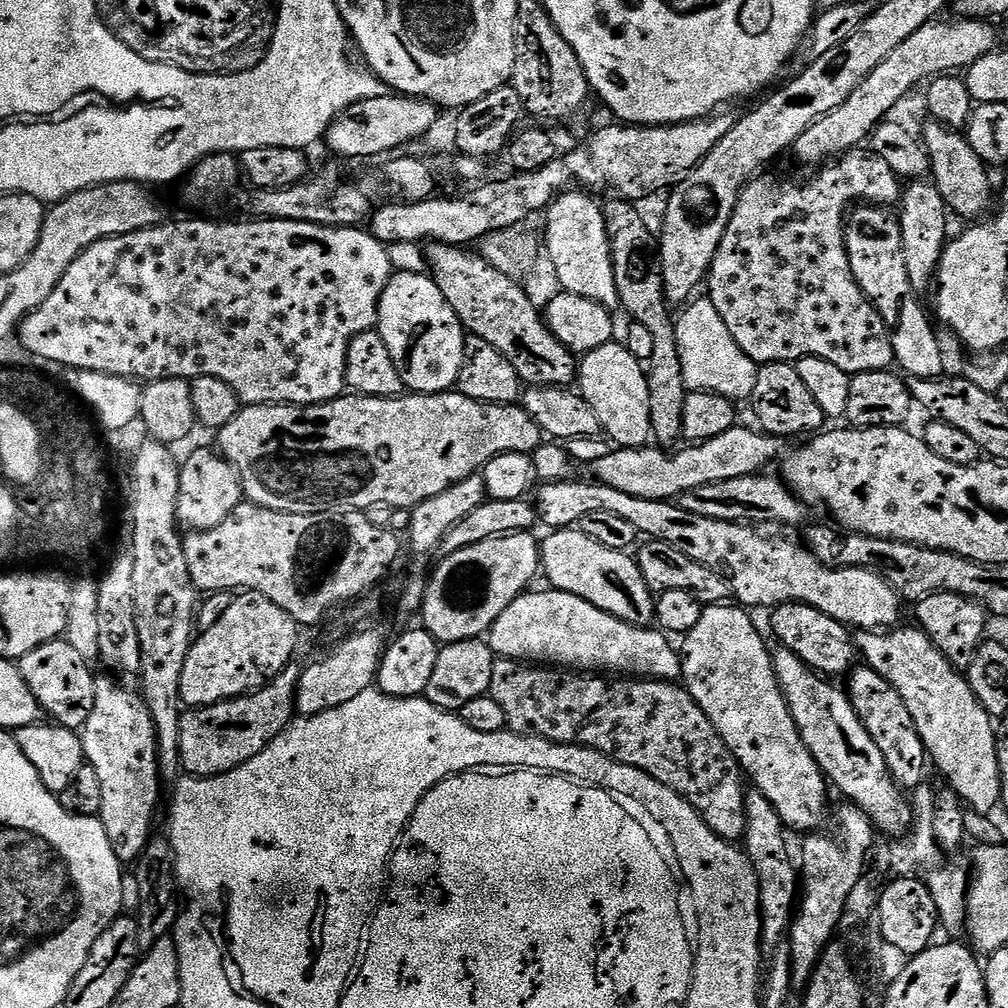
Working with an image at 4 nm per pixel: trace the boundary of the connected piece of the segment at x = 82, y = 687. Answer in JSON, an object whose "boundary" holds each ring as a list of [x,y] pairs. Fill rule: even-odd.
{"boundary":[[[68,638],[51,640],[26,654],[18,661],[22,678],[30,686],[30,694],[38,698],[41,709],[48,712],[53,721],[62,728],[83,729],[86,718],[94,710],[94,694],[97,677],[92,676],[92,668],[84,661],[84,656],[68,641]]]}

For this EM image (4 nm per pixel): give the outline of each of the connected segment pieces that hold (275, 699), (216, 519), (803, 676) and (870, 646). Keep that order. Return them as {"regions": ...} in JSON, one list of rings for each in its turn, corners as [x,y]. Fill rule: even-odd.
{"regions":[[[[289,666],[257,692],[236,700],[223,700],[208,708],[188,710],[180,718],[180,763],[192,778],[221,776],[254,758],[282,730],[288,727],[296,712],[296,687],[301,669]]],[[[200,448],[189,454],[188,461],[180,464],[176,514],[181,525],[189,524],[189,529],[204,532],[223,522],[241,502],[240,477],[219,451]]],[[[783,646],[777,649],[772,652],[772,665],[780,689],[810,754],[818,762],[829,785],[835,791],[837,788],[845,801],[863,810],[871,818],[877,833],[896,836],[892,838],[903,837],[900,835],[913,827],[914,808],[900,785],[892,781],[882,750],[878,750],[866,726],[862,726],[847,691],[843,687],[835,688],[832,685],[835,683],[811,671],[790,649]]],[[[897,627],[895,630],[860,630],[855,633],[854,643],[859,655],[864,656],[863,663],[873,668],[898,694],[902,694],[902,702],[906,702],[906,710],[910,710],[910,718],[914,718],[914,726],[918,726],[918,734],[928,751],[929,761],[945,776],[947,787],[960,796],[963,803],[973,813],[992,814],[1000,802],[1000,771],[998,770],[998,750],[996,749],[996,724],[993,717],[974,698],[974,690],[970,690],[967,679],[946,659],[930,642],[927,634],[919,627]]]]}

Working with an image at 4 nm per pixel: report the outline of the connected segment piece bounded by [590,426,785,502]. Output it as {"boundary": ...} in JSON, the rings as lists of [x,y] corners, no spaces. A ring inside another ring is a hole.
{"boundary":[[[737,426],[726,430],[726,434],[718,434],[718,438],[705,440],[699,446],[681,447],[676,450],[681,452],[673,451],[671,454],[656,446],[609,450],[606,458],[591,461],[591,479],[597,484],[622,490],[622,494],[630,494],[635,500],[672,502],[677,499],[675,496],[704,488],[707,484],[719,486],[727,480],[763,473],[771,460],[779,461],[785,451],[785,441],[752,428]]]}

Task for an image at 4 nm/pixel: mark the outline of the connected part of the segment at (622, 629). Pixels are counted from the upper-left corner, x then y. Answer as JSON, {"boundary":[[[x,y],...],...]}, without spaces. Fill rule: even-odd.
{"boundary":[[[547,590],[548,592],[532,592],[525,591],[523,596],[519,596],[514,602],[510,602],[510,606],[506,606],[506,610],[502,610],[502,614],[498,614],[498,618],[493,622],[491,628],[486,633],[486,641],[492,648],[495,655],[500,658],[510,660],[518,660],[521,662],[539,662],[544,666],[559,666],[564,670],[583,670],[588,674],[627,674],[632,678],[655,678],[657,680],[675,681],[682,672],[682,656],[679,651],[672,649],[673,641],[669,639],[663,631],[655,630],[651,627],[636,628],[632,624],[628,624],[624,620],[619,620],[617,616],[606,614],[602,610],[598,610],[598,606],[594,606],[590,602],[586,602],[582,598],[578,598],[569,592],[561,592],[559,590]]]}

